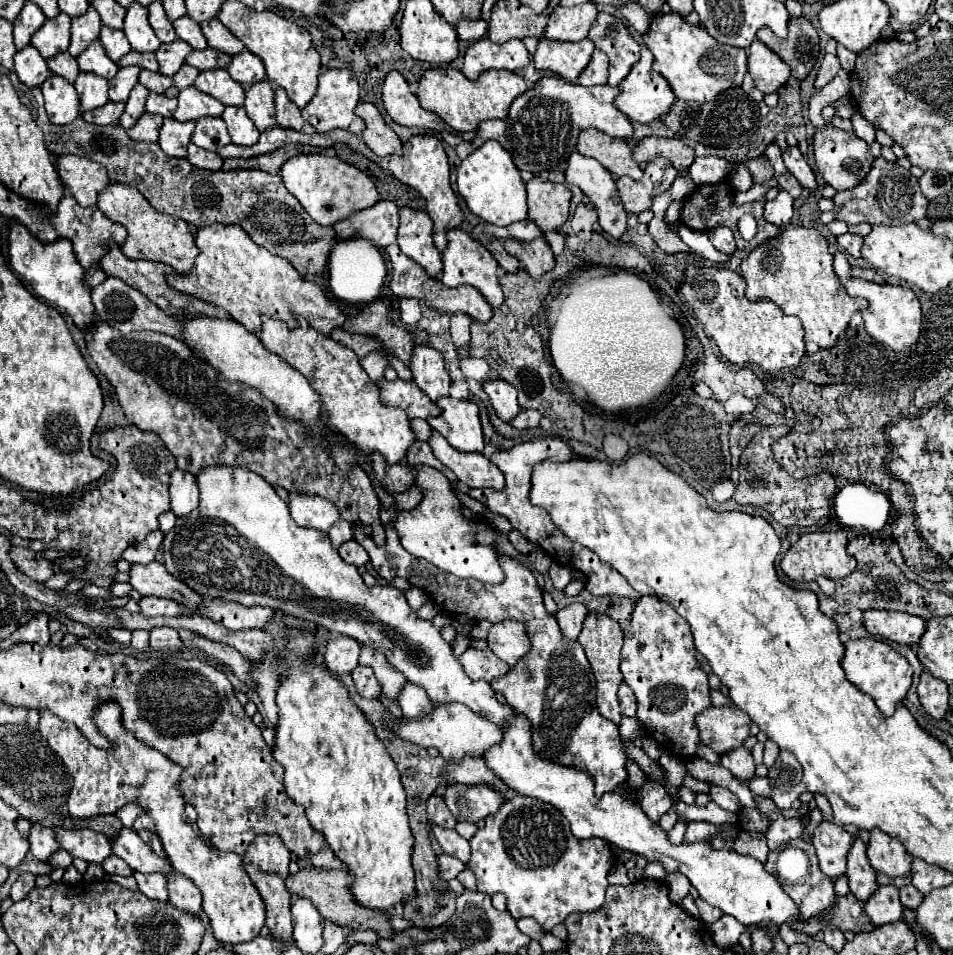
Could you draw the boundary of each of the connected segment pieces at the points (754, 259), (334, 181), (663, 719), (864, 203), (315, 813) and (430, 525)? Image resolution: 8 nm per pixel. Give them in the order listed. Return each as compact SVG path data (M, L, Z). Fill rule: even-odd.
M788 224L778 238L748 254L740 268L748 284L746 298L754 302L772 300L784 310L784 314L798 316L806 330L806 340L820 348L832 348L838 336L846 330L852 314L868 307L866 299L848 296L840 286L832 268L828 242L814 228Z
M300 154L284 162L280 168L280 176L290 194L298 198L304 210L320 224L332 226L334 222L348 218L350 214L374 206L380 196L376 192L374 182L358 168L342 162L340 158L330 158L324 154Z
M656 596L640 598L632 612L630 628L624 632L620 672L624 682L636 694L636 716L646 726L648 734L680 758L694 758L700 746L694 716L710 706L708 674L696 660L694 638L688 622L680 618L668 602Z
M876 158L872 170L868 176L852 190L836 192L834 196L834 216L836 220L842 220L846 224L886 224L886 226L898 226L898 224L910 224L918 222L926 216L926 204L918 178L910 174L910 170L902 168L900 164L890 164L884 158Z
M290 630L288 632L288 644L286 644L286 654L284 654L284 662L288 664L286 668L286 680L278 686L278 694L276 694L276 704L280 708L280 722L276 726L276 748L274 748L274 758L284 766L284 790L288 794L288 798L296 800L300 806L306 808L306 816L312 824L314 830L322 832L328 846L334 850L336 858L342 860L348 868L348 872L352 874L352 898L356 898L356 902L360 902L360 906L368 906L374 910L392 910L396 902L408 902L412 898L416 898L416 888L414 888L414 870L412 870L412 846L414 846L414 838L412 838L412 830L408 826L408 816L406 816L406 794L404 794L404 786L400 782L400 774L394 766L394 760L390 758L390 754L386 752L384 744L376 738L374 734L374 726L364 718L362 710L350 700L348 690L344 688L344 684L336 678L330 676L330 672L326 670L326 666L314 666L314 656L312 656L312 642L314 636L310 632L302 632L302 630Z
M416 466L416 486L424 488L422 502L412 512L398 514L394 528L398 530L402 546L416 558L422 558L436 568L450 572L458 578L476 578L486 584L498 584L504 580L504 572L496 560L494 530L486 520L466 520L460 514L460 500L452 492L452 484L446 476L430 466Z

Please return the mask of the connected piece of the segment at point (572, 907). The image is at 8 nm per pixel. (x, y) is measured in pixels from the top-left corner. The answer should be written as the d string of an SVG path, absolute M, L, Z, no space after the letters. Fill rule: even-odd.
M512 796L510 800L486 818L486 826L480 828L470 838L470 860L468 868L474 872L478 880L478 892L482 894L498 894L502 892L508 900L508 912L514 920L524 916L536 918L538 924L550 932L556 924L562 924L564 918L572 912L594 912L604 904L604 892L608 888L608 872L616 862L614 850L608 842L600 838L580 840L570 832L568 820L554 806L540 802L528 796Z

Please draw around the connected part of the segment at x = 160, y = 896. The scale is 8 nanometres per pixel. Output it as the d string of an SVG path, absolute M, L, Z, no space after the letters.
M136 872L134 878L138 880L140 892L144 892L150 900L168 902L168 878L164 878L162 874L142 874L142 872Z

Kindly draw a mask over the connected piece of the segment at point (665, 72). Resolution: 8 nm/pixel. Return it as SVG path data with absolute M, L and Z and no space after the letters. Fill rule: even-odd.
M678 14L654 16L650 32L644 34L644 42L654 54L654 70L670 82L676 98L686 102L712 102L716 94L742 86L744 74L748 72L746 50L716 42L702 26L688 24Z

